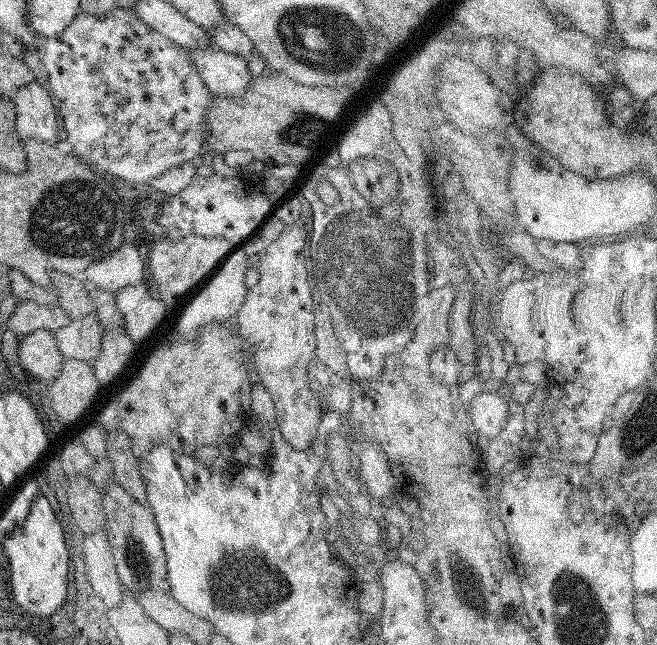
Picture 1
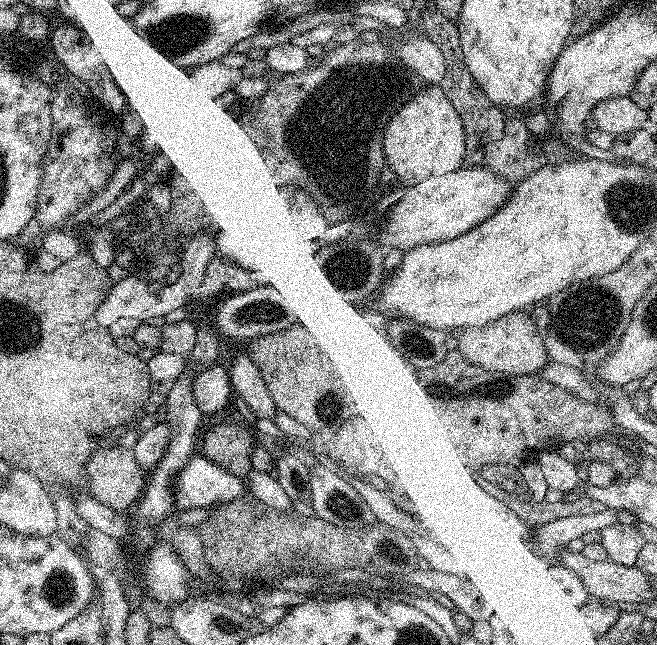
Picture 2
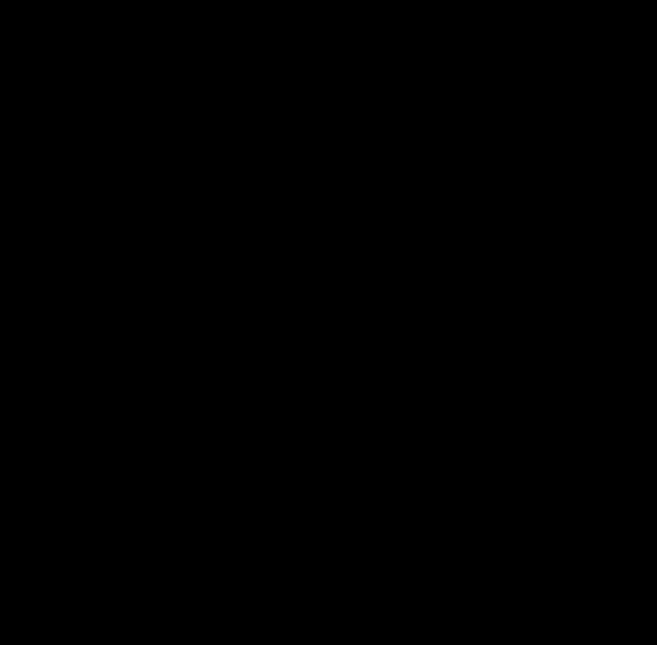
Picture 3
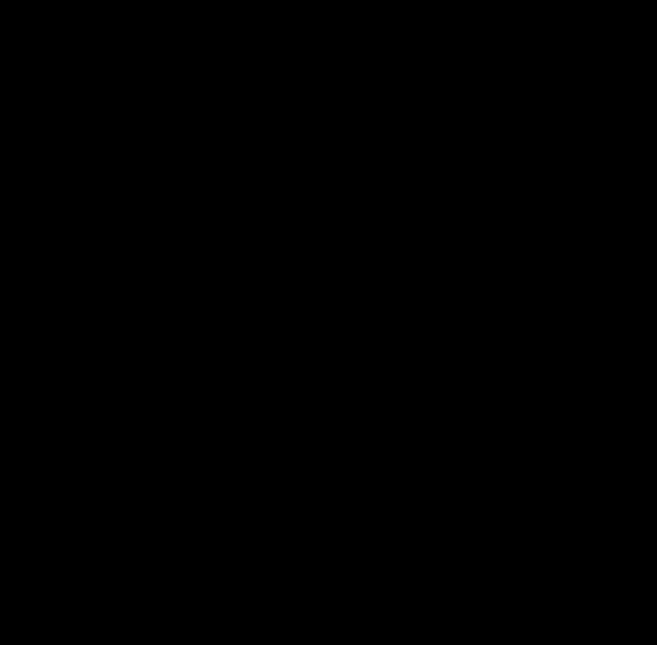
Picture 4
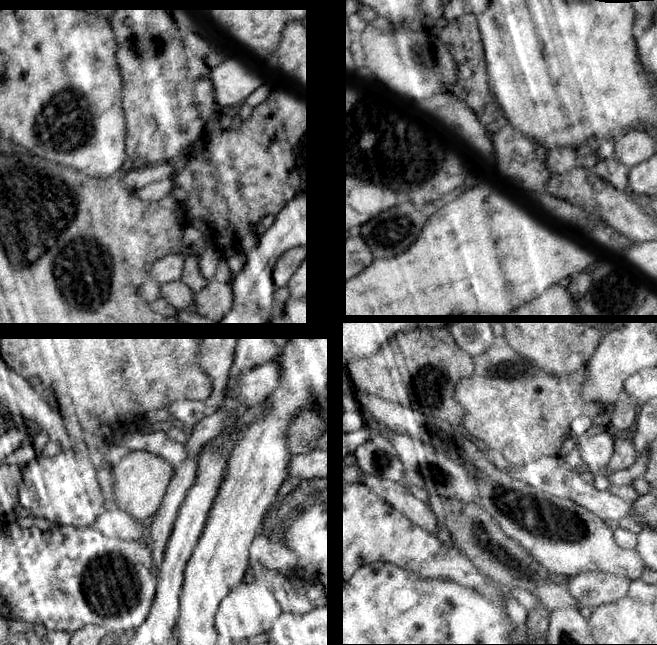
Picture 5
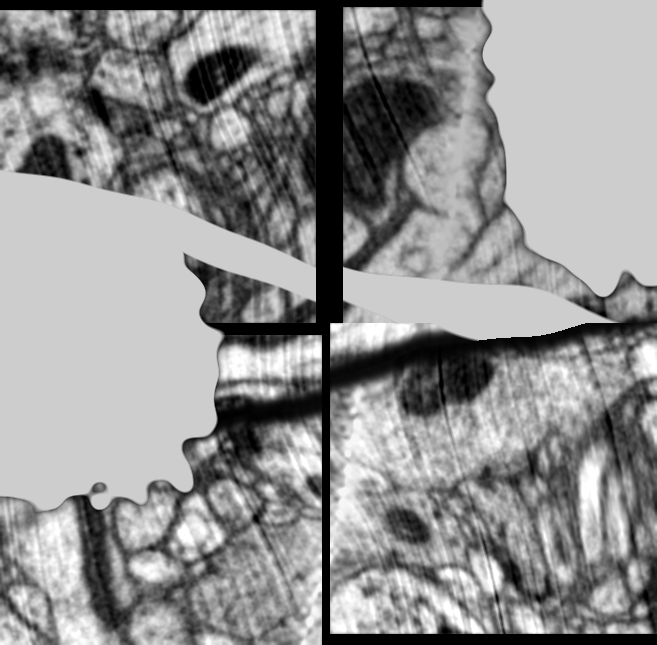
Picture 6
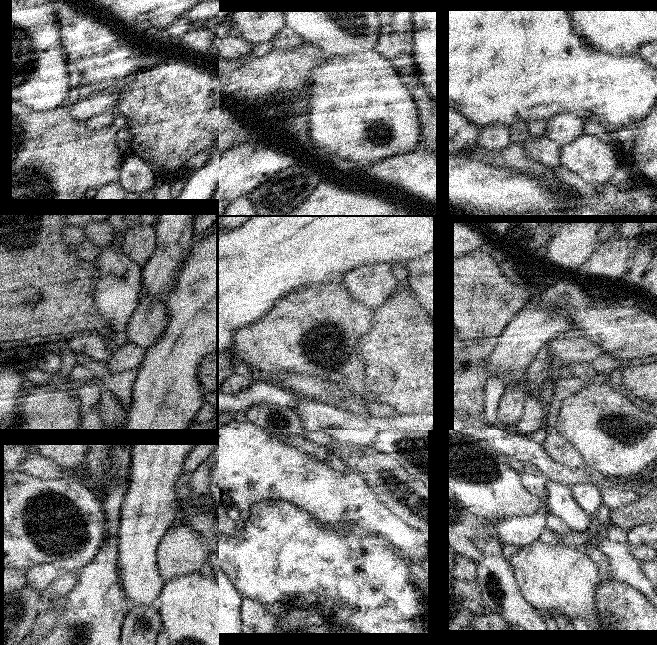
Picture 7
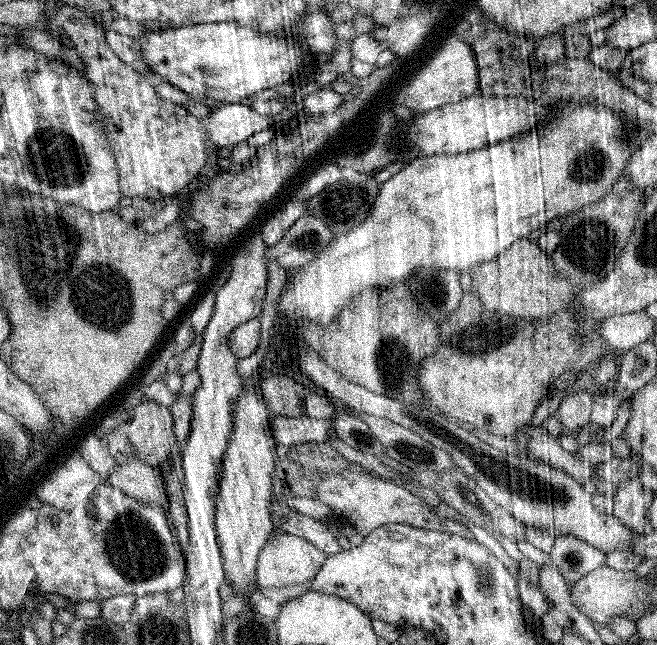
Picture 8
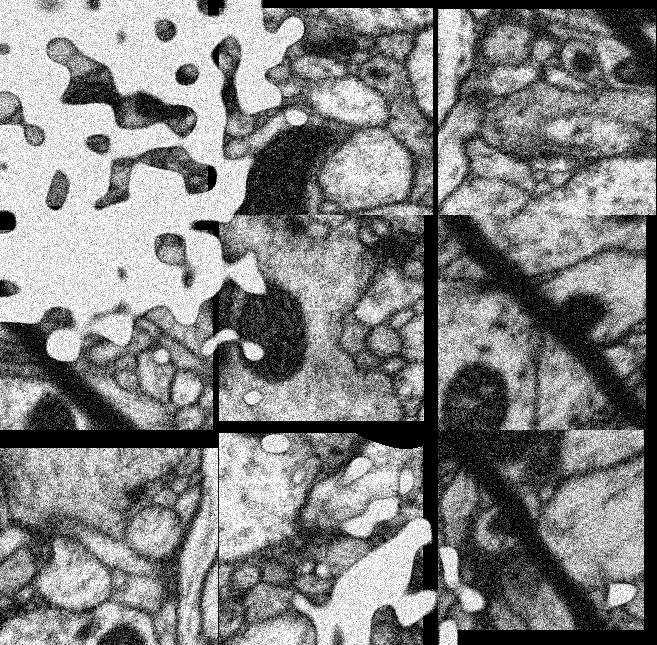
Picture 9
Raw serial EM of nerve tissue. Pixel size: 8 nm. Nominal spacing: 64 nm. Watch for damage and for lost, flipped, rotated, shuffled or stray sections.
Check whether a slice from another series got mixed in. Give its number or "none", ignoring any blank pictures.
1

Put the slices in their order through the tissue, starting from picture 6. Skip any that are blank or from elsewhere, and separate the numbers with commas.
6, 2, 9, 8, 5, 7

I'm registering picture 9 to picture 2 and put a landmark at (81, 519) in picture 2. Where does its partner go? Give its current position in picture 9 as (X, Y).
(133, 576)

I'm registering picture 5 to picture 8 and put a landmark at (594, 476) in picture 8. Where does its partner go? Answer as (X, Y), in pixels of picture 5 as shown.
(617, 512)

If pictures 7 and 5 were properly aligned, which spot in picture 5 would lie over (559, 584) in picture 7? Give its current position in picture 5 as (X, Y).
(644, 638)

